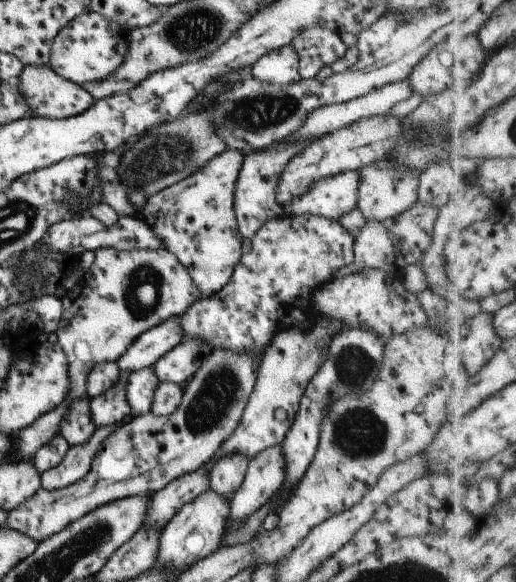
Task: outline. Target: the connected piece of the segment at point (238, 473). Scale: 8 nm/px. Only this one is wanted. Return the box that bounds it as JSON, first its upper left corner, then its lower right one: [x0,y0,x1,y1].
[210,453,250,497]

